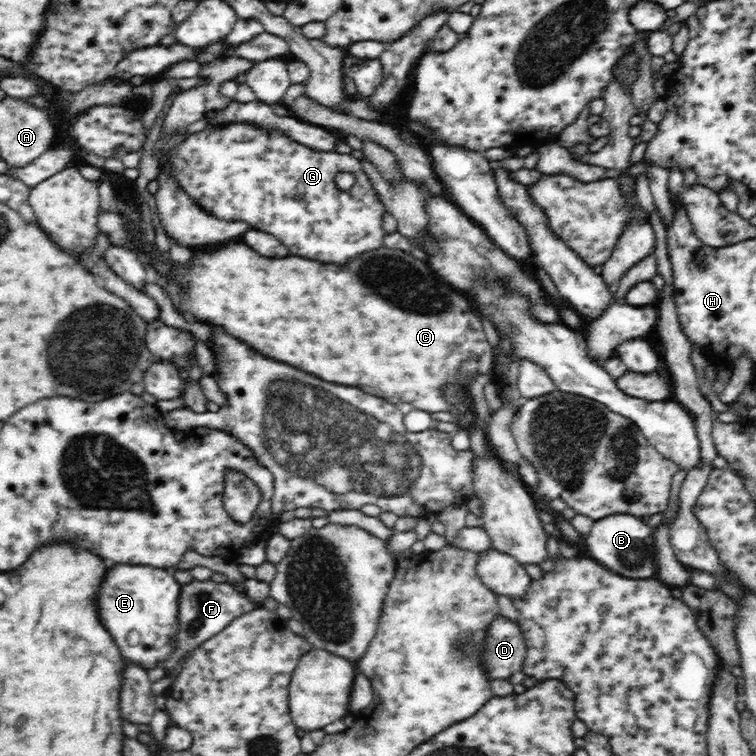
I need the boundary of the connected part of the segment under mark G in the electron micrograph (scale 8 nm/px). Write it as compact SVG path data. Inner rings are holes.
M234 123L210 125L199 133L185 134L182 142L166 150L160 158L161 162L173 164L171 168L177 183L210 216L226 222L248 222L252 228L276 236L290 250L290 254L344 264L362 252L384 246L384 205L372 181L364 173L362 163L351 154L317 152L294 142L282 131L260 129L250 123ZM338 172L350 172L355 176L355 183L350 189L343 191L336 187L334 177Z

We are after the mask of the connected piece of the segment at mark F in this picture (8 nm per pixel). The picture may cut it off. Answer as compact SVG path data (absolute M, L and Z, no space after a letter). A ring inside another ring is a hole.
M194 579L192 582L182 585L175 649L170 653L169 659L166 660L166 666L175 666L186 652L192 652L194 648L198 649L199 646L202 646L202 642L220 634L234 618L254 610L258 605L246 597L243 592L240 592L239 586L231 585L229 582L218 583L212 579L200 582Z

